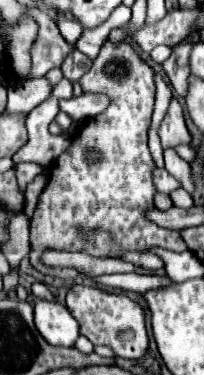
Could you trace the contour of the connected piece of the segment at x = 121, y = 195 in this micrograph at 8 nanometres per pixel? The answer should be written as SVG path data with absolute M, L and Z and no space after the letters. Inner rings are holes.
M106 40L80 84L84 92L108 94L112 102L106 112L82 124L72 146L54 162L54 170L48 176L46 190L30 222L30 242L34 248L30 254L32 266L46 276L80 276L74 268L44 266L40 262L40 252L44 248L88 252L100 258L126 250L144 252L152 246L186 252L188 248L176 230L160 228L144 218L144 212L154 208L152 196L156 192L152 184L154 160L148 150L148 130L154 110L154 70L136 54L132 44ZM88 148L100 150L104 156L102 162L90 164L86 160ZM78 228L86 230L88 240L78 236ZM92 228L98 228L96 236L92 236Z

